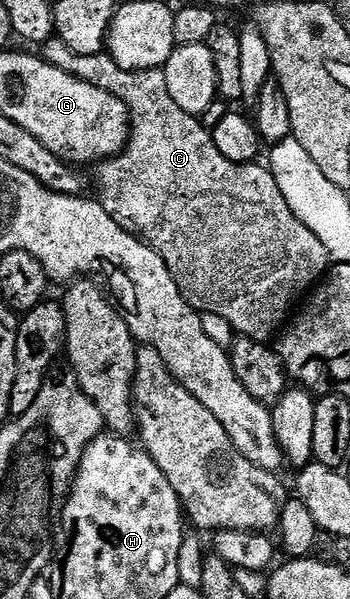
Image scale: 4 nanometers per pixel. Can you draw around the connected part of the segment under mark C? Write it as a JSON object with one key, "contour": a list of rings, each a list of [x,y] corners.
{"contour":[[[57,37],[45,44],[44,57],[78,79],[112,93],[130,110],[132,130],[125,151],[112,159],[101,160],[93,168],[92,187],[98,190],[97,198],[108,217],[150,244],[166,262],[180,293],[195,311],[224,317],[239,336],[247,339],[261,343],[273,340],[283,330],[294,299],[301,300],[325,276],[332,260],[320,237],[292,213],[269,166],[262,164],[261,167],[258,161],[233,163],[224,157],[213,144],[211,128],[205,127],[199,116],[184,113],[172,101],[165,70],[120,69],[109,54],[84,57],[72,53]]]}

